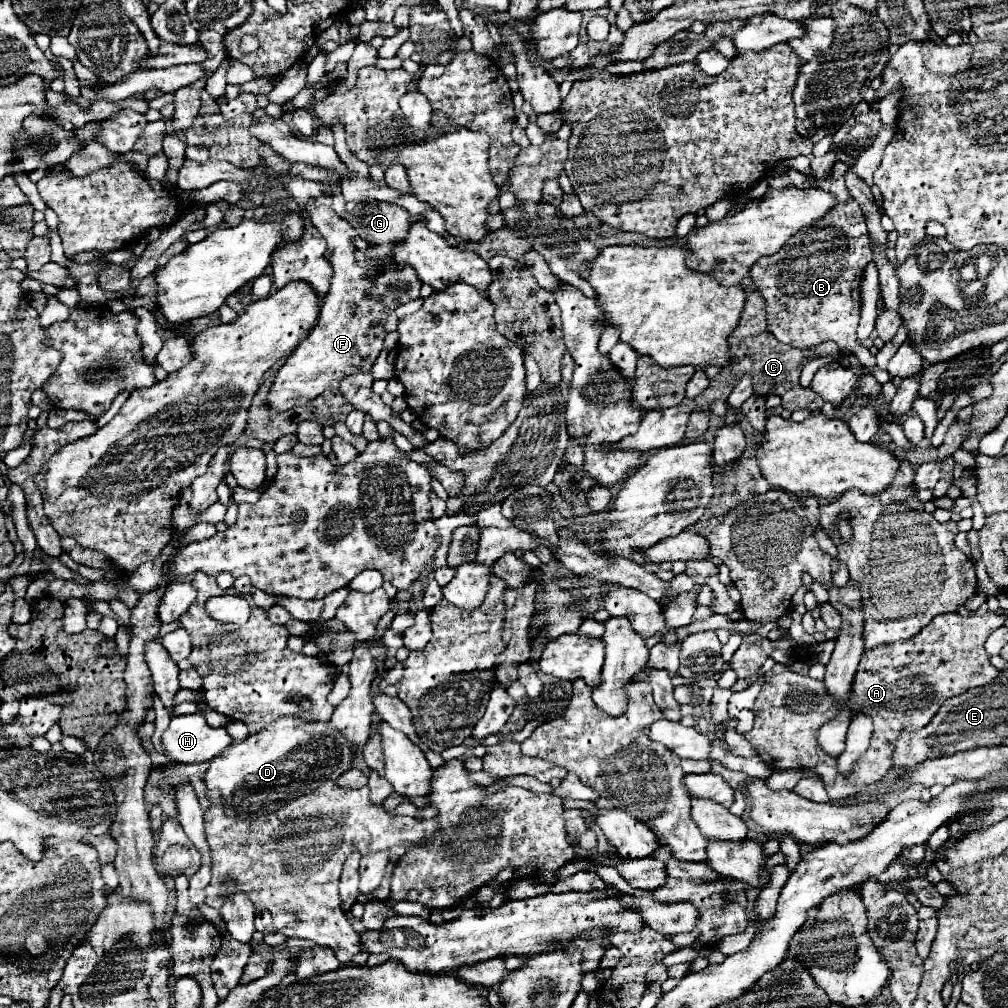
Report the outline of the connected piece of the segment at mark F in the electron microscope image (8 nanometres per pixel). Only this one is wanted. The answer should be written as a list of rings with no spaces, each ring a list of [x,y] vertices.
[[[263,145],[257,151],[261,165],[265,167],[265,173],[277,177],[281,185],[289,191],[291,199],[299,205],[299,209],[307,211],[311,223],[325,237],[327,247],[333,253],[331,255],[333,281],[325,297],[325,303],[321,307],[319,323],[307,335],[307,339],[301,341],[297,349],[287,357],[277,377],[273,379],[273,385],[267,395],[267,405],[271,409],[289,411],[297,405],[305,405],[307,401],[315,399],[317,395],[337,385],[347,375],[371,371],[375,359],[383,349],[383,339],[387,335],[383,329],[387,315],[391,315],[399,305],[417,299],[421,283],[413,267],[405,267],[405,269],[391,267],[391,271],[383,271],[383,275],[379,275],[379,279],[371,283],[371,279],[365,277],[367,243],[363,243],[363,239],[359,239],[359,235],[353,233],[353,227],[347,221],[343,221],[339,215],[335,215],[331,205],[325,201],[325,197],[331,195],[331,187],[289,175],[291,163],[283,159],[277,151],[273,151],[273,147],[269,145]]]

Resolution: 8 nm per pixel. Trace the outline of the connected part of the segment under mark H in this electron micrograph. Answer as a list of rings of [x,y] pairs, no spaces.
[[[175,715],[161,739],[175,763],[203,763],[233,743],[225,727],[211,727],[203,715]]]

